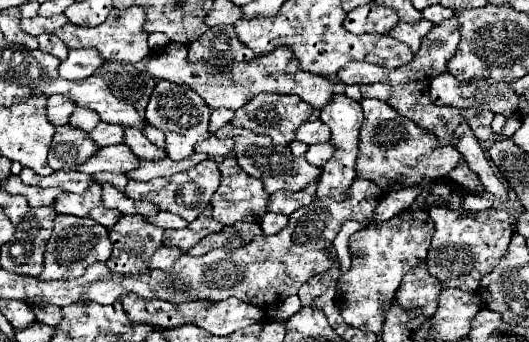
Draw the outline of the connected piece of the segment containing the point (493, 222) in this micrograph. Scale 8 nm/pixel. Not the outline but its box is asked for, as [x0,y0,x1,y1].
[427,206,513,290]

